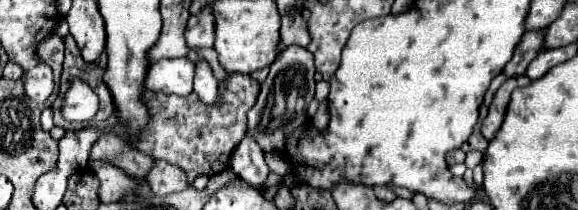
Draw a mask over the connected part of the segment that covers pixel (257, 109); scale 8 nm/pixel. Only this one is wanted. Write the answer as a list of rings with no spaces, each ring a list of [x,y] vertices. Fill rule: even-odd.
[[[287,46],[279,58],[271,64],[267,80],[261,84],[259,98],[255,106],[247,114],[247,134],[253,134],[257,138],[257,144],[267,154],[283,154],[281,148],[285,148],[285,138],[301,128],[301,124],[307,122],[307,106],[313,100],[315,94],[315,62],[313,54],[309,54],[303,46]]]

